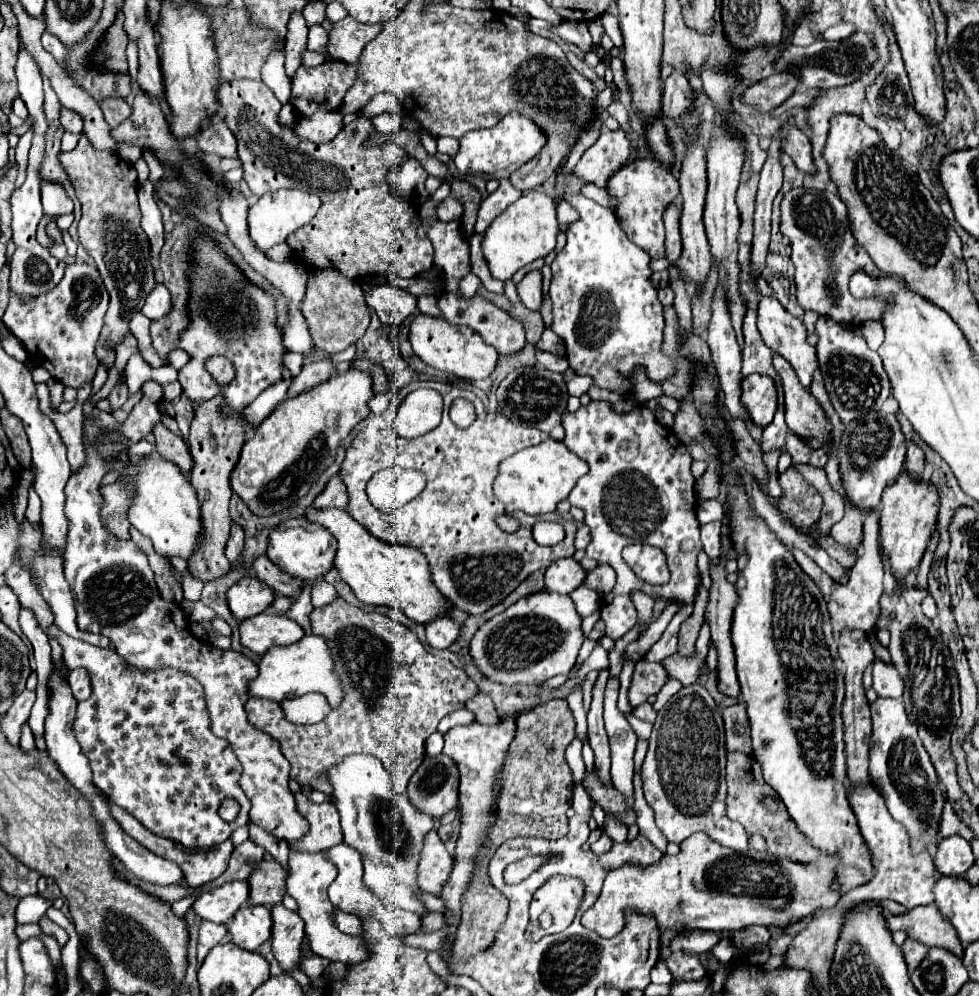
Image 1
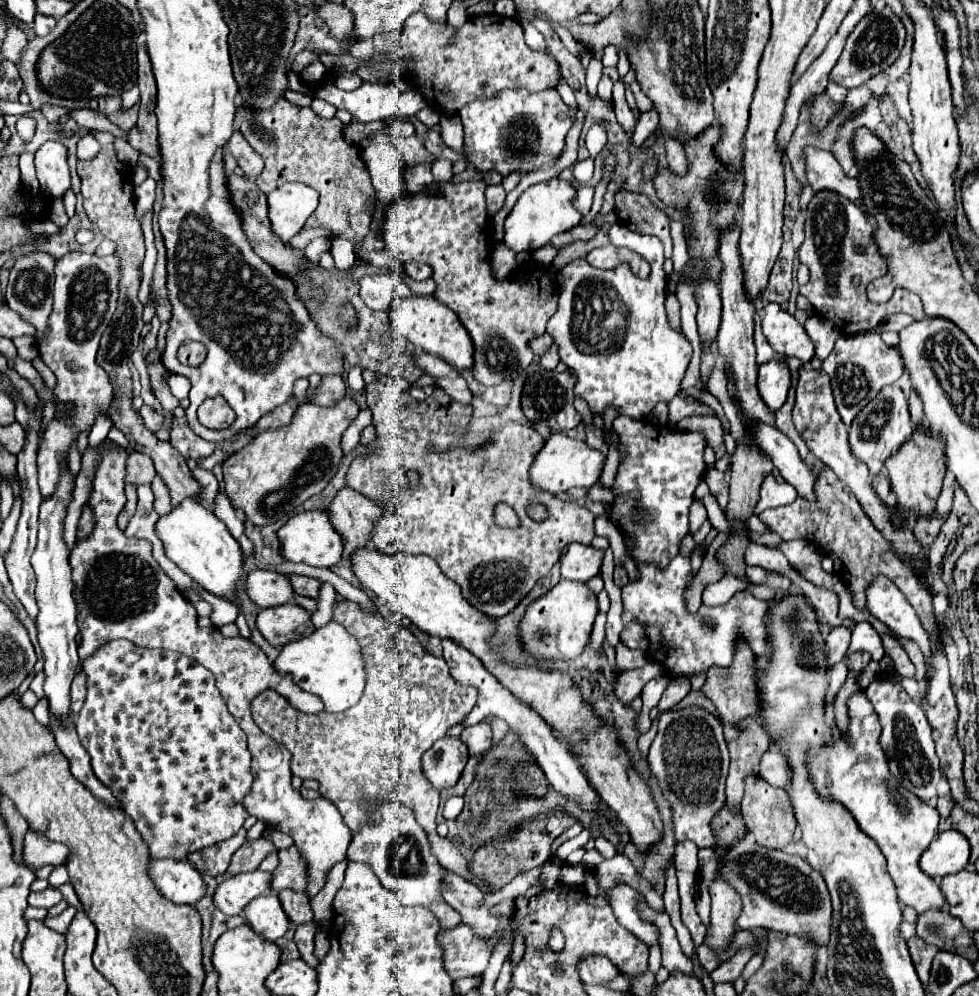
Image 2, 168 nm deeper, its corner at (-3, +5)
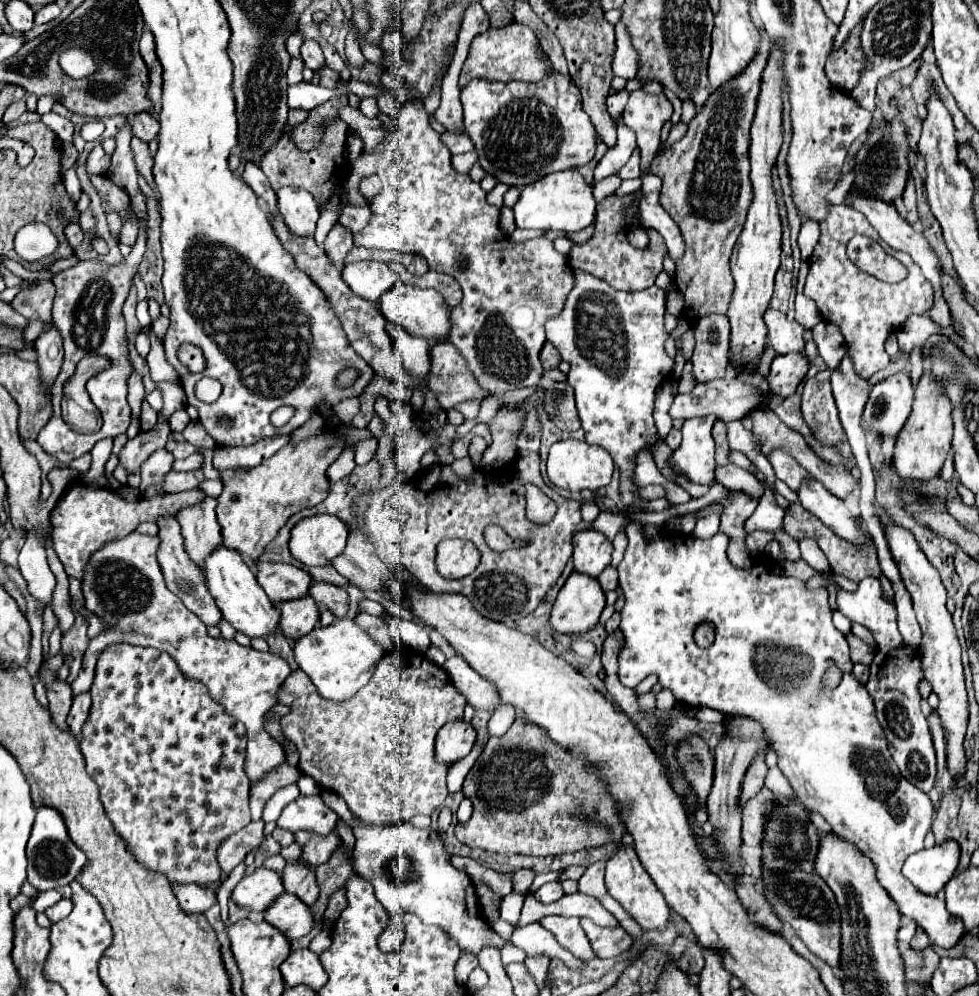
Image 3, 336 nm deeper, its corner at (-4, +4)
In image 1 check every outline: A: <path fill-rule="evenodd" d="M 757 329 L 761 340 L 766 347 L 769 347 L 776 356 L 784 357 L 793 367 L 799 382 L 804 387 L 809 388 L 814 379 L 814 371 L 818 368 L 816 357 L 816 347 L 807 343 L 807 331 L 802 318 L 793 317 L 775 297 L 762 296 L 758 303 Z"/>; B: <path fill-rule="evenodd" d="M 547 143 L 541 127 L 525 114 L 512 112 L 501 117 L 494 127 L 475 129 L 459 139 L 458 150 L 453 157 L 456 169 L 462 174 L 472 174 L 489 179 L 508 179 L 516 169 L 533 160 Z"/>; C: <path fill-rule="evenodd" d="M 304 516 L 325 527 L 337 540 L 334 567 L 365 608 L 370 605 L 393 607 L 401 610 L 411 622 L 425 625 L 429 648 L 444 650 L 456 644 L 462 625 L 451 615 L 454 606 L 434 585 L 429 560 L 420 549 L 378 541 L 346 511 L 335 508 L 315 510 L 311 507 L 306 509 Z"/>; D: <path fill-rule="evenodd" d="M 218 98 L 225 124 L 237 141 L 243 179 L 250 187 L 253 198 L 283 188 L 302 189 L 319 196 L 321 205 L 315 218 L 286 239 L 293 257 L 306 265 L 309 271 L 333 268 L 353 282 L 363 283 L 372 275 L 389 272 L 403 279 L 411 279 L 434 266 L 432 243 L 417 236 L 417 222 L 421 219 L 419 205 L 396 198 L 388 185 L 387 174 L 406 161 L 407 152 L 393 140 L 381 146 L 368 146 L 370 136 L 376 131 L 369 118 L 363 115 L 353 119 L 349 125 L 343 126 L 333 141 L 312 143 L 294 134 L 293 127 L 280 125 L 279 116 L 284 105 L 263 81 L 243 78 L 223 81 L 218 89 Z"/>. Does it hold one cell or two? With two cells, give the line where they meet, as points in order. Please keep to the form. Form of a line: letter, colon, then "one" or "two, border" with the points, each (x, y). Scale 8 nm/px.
A: one
B: one
C: two, border (450, 614), (438, 616), (424, 624)
D: one

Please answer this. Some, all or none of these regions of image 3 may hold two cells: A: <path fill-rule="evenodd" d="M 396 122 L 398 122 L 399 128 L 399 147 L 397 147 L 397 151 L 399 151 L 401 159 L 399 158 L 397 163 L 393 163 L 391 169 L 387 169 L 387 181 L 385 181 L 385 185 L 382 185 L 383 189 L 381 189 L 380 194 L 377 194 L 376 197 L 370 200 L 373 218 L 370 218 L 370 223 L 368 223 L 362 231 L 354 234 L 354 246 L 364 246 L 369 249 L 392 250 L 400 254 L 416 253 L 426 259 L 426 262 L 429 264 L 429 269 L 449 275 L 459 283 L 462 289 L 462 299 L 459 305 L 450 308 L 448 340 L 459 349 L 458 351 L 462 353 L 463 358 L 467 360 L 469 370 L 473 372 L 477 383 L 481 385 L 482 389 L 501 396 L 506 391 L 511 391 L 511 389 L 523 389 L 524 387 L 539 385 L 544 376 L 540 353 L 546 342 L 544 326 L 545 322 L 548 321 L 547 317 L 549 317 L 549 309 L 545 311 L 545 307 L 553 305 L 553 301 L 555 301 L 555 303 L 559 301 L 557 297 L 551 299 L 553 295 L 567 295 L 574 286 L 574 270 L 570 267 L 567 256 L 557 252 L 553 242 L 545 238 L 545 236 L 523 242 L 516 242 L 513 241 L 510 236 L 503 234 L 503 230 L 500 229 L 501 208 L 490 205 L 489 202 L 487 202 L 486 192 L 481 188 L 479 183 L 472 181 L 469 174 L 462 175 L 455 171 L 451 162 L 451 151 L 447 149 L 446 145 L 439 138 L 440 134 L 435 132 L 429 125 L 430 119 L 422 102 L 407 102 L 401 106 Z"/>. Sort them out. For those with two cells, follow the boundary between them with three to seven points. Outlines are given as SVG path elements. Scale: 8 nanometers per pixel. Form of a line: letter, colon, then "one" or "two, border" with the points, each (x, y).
A: one

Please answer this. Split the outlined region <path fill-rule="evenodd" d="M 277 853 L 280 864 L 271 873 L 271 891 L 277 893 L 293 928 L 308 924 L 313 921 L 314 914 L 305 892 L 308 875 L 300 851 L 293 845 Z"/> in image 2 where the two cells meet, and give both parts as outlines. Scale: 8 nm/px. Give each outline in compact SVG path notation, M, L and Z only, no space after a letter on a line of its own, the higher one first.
M293 845L277 850L277 853L280 864L271 873L271 891L280 893L285 889L292 889L294 892L305 892L308 884L307 868L298 848Z
M285 889L277 893L277 896L293 928L313 921L314 914L306 892L294 892L292 889Z

